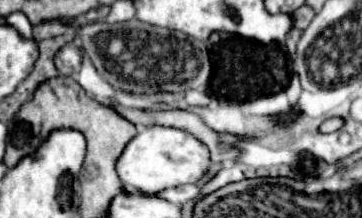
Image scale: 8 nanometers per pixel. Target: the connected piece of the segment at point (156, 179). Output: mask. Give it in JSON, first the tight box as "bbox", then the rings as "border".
{"bbox":[117,126,209,194],"border":[[[149,126],[139,130],[137,136],[127,144],[117,162],[117,174],[127,192],[159,194],[181,184],[197,184],[207,174],[209,166],[209,150],[193,134],[179,128]]]}

